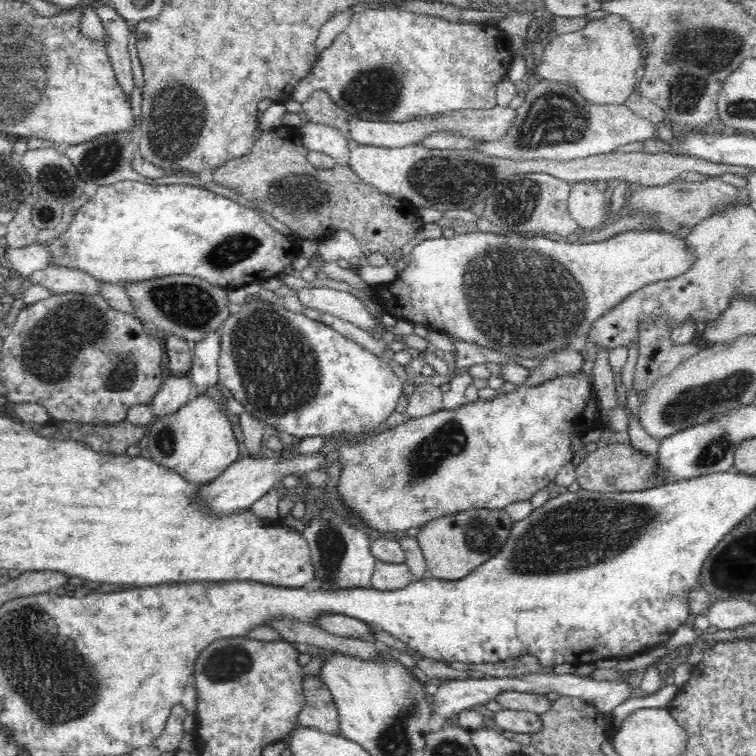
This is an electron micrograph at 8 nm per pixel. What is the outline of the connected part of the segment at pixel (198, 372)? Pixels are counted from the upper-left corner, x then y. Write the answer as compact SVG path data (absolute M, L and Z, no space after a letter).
M220 330L212 332L206 339L196 343L190 366L190 378L194 386L194 396L208 394L210 386L219 384L218 359L222 344Z

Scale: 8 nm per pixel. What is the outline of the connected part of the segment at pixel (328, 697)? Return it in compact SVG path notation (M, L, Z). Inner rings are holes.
M319 674L304 677L303 693L306 704L298 713L299 726L340 735L338 709L328 687L321 681Z

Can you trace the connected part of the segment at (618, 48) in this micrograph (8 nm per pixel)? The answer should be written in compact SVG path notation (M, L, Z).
M599 14L586 26L568 34L555 35L543 51L540 66L534 72L542 79L553 80L554 82L565 82L568 86L573 86L588 102L598 106L610 104L624 105L628 96L638 90L636 70L641 69L640 64L645 53L636 47L636 35L633 26L618 14Z

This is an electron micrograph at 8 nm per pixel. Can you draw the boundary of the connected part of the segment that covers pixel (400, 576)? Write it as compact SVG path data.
M377 561L370 586L374 590L398 590L416 580L405 562L394 564Z

